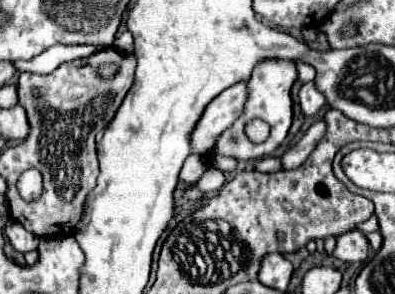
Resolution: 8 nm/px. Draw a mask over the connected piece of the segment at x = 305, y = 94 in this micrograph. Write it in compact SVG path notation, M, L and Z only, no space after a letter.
M314 81L306 83L306 85L300 89L300 105L302 105L302 113L304 113L306 117L316 115L324 103L326 103L326 99L324 99L324 95L316 89Z

